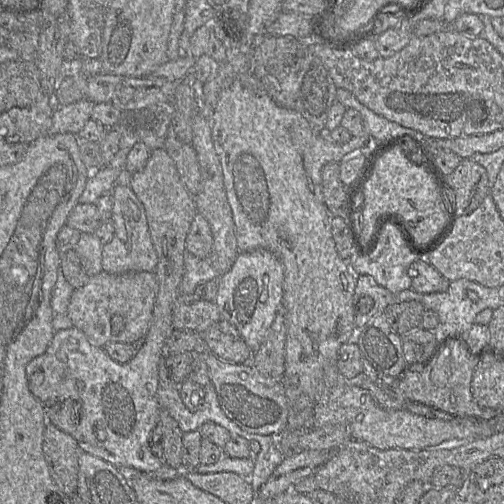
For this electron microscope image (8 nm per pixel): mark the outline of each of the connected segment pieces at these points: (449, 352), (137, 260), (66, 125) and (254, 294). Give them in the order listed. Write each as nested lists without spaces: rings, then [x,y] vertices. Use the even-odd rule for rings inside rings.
[[[452,341],[441,349],[432,363],[425,366],[418,365],[398,378],[396,387],[405,399],[444,411],[455,418],[489,421],[500,413],[480,407],[471,393],[471,381],[478,361],[478,358],[469,354],[458,342]]]
[[[115,185],[111,190],[113,208],[111,220],[115,233],[111,241],[102,248],[102,269],[110,274],[126,272],[155,272],[157,253],[149,233],[145,208],[129,186]]]
[[[87,98],[56,108],[47,135],[72,133],[77,135],[91,119],[95,103]]]
[[[266,249],[240,252],[231,269],[217,280],[215,303],[221,318],[237,328],[253,353],[260,348],[277,312],[282,309],[283,280],[282,262]]]

